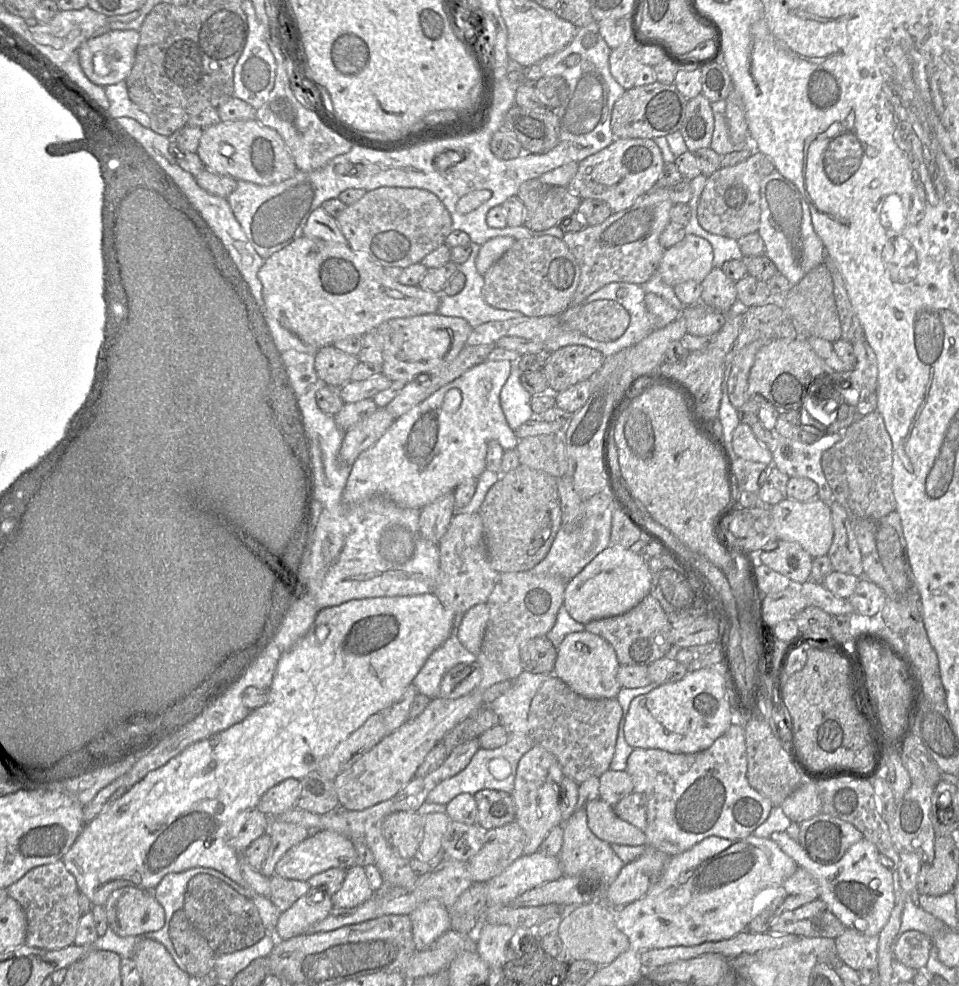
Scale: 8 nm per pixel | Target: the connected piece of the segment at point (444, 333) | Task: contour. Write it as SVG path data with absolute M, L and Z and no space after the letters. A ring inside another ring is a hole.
M438 313L395 318L383 322L376 332L382 343L382 374L392 382L409 383L420 375L435 375L448 366L466 345L473 327L463 318Z

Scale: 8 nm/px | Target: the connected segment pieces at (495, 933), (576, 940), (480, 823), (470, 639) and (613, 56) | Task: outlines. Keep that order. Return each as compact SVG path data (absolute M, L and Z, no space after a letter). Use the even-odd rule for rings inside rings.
M481 923L478 929L476 952L489 968L502 967L506 961L506 947L516 930L509 925Z
M596 902L566 908L557 935L565 948L567 961L585 960L604 966L629 949L629 940L617 928L615 916Z
M484 789L474 794L477 804L477 826L482 832L515 821L516 807L511 794Z
M486 603L477 604L463 615L458 629L459 641L476 656L481 649L489 615L489 607Z
M631 41L611 49L609 69L625 90L657 81L653 67L642 62L642 48Z

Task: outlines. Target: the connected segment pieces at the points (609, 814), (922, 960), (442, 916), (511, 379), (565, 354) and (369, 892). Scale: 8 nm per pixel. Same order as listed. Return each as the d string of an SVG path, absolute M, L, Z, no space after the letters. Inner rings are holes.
M600 797L586 805L588 826L592 833L610 844L646 845L644 832L636 826L621 819L615 812L614 806Z
M908 930L899 937L893 952L898 961L918 970L925 967L931 948L932 939L929 936L917 930Z
M430 899L419 905L410 915L415 951L432 945L450 930L448 909L438 900Z
M512 361L511 373L500 392L500 404L512 430L536 418L530 402L532 395L522 386L522 370L518 361Z
M568 345L552 353L542 368L549 391L558 393L584 380L590 380L602 366L605 356L582 345Z
M353 866L346 871L343 884L341 888L331 896L331 902L334 908L354 908L369 900L374 893L366 878L364 868Z

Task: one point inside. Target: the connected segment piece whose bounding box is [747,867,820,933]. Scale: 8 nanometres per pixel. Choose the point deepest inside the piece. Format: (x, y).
(800, 888)

